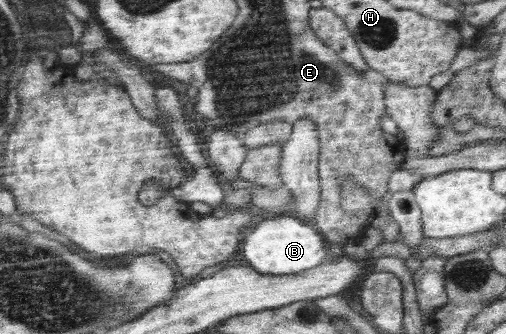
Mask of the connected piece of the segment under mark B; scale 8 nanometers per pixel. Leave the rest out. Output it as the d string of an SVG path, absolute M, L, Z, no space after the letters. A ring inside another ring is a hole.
M276 215L259 220L257 226L249 231L243 242L243 255L249 265L261 274L289 275L307 272L318 267L328 259L325 240L318 229L305 223L295 215Z

